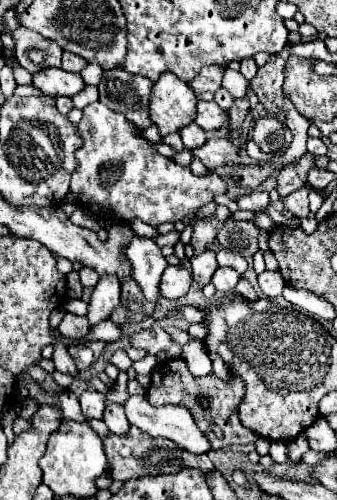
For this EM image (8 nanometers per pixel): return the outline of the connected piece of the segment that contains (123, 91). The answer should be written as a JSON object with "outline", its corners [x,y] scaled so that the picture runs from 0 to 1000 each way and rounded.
{"outline":[[[365,136],[306,140],[294,164],[294,204],[318,216],[371,228],[412,256],[442,256],[442,192],[448,164],[424,152],[395,152]]]}

